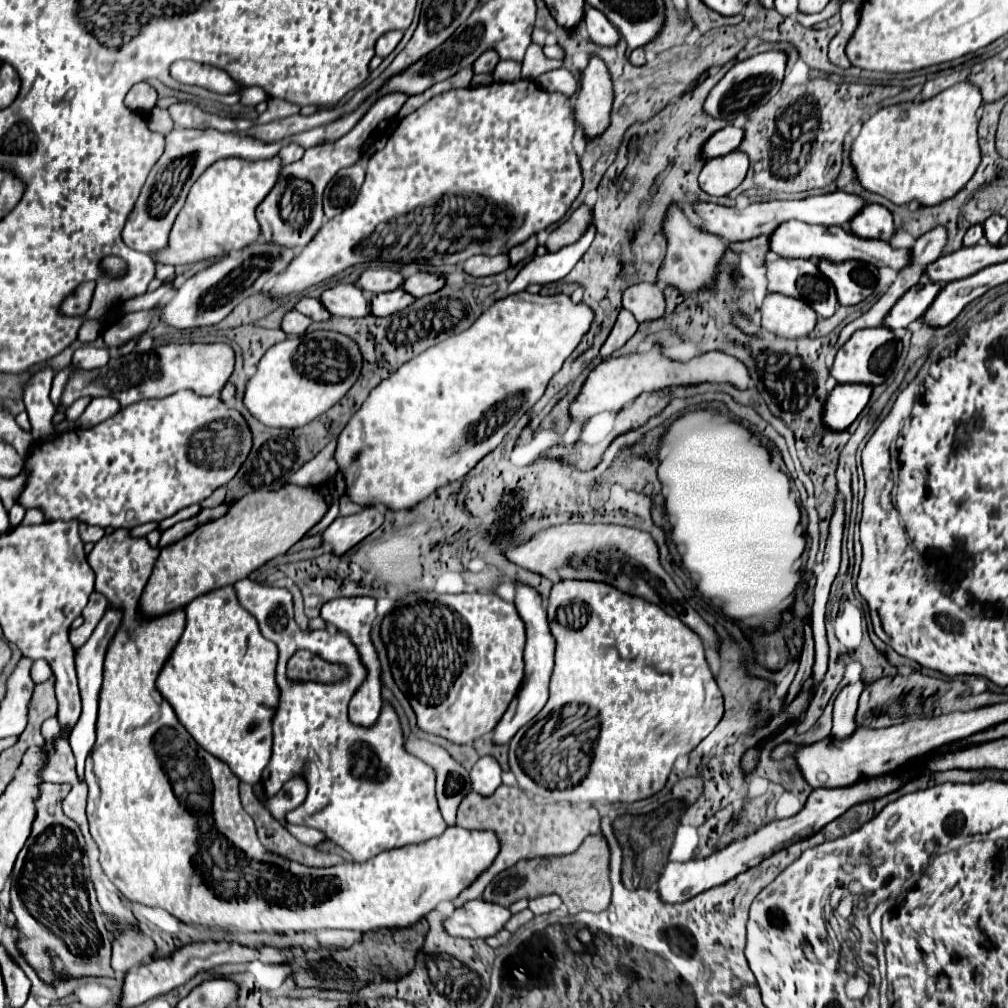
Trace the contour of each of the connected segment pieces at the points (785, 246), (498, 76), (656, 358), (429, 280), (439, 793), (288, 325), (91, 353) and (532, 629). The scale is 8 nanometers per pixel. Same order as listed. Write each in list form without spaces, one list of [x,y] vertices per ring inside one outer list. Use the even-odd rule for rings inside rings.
[[[788,220],[776,228],[776,232],[770,234],[768,246],[774,254],[782,258],[828,258],[832,262],[842,260],[862,260],[874,266],[890,266],[894,270],[902,270],[906,264],[910,264],[910,250],[900,248],[894,250],[884,240],[862,240],[850,232],[846,232],[840,226],[812,226],[798,220]]]
[[[500,60],[498,66],[494,68],[492,76],[496,82],[514,82],[520,80],[520,62],[514,60]]]
[[[654,346],[646,354],[636,354],[632,358],[610,358],[598,364],[586,378],[580,394],[570,404],[570,420],[572,422],[588,422],[592,416],[600,412],[620,412],[624,406],[634,402],[642,392],[658,392],[672,386],[694,386],[704,382],[732,384],[738,390],[746,390],[750,386],[748,370],[740,360],[726,356],[724,352],[706,352],[704,356],[692,358],[692,362],[680,364],[670,358],[660,356],[660,346]]]
[[[418,272],[418,274],[404,280],[402,290],[412,294],[414,298],[420,298],[420,296],[426,296],[426,294],[440,290],[442,286],[444,286],[444,280],[440,276],[434,276],[434,274],[428,274],[428,272]]]
[[[408,736],[404,740],[404,750],[412,756],[418,756],[420,760],[428,762],[436,770],[436,800],[440,814],[448,826],[454,826],[456,810],[462,798],[470,792],[470,780],[468,770],[450,758],[450,754],[434,746],[426,740],[418,740],[414,736]]]
[[[290,310],[290,312],[284,314],[280,328],[282,328],[286,334],[304,334],[304,330],[306,330],[310,324],[312,324],[312,320],[310,320],[308,316],[304,316],[304,314],[296,312],[296,310]]]
[[[82,346],[74,352],[72,364],[82,370],[94,370],[104,364],[108,364],[110,352],[106,348],[94,348],[94,346]]]
[[[516,584],[516,608],[518,608],[520,618],[526,624],[524,682],[522,682],[520,692],[516,694],[514,702],[508,706],[508,712],[504,712],[504,716],[500,718],[500,724],[496,724],[496,728],[492,732],[492,742],[494,744],[508,744],[512,740],[512,736],[544,708],[544,704],[548,700],[548,680],[550,680],[552,666],[554,666],[554,638],[552,638],[550,628],[548,628],[542,598],[538,596],[538,592],[534,588],[524,586],[524,584]]]

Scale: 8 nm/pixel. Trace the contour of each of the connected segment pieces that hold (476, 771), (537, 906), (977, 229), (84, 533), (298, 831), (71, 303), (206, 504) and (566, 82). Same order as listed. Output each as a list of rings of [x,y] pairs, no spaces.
[[[484,756],[480,758],[474,768],[470,770],[470,780],[472,780],[472,792],[480,794],[480,796],[490,796],[494,794],[494,790],[502,784],[500,780],[500,766],[494,758]]]
[[[550,894],[550,896],[540,896],[540,898],[534,898],[530,900],[530,910],[534,914],[548,914],[548,912],[554,912],[562,906],[562,900],[556,896],[556,894]]]
[[[974,224],[974,226],[970,226],[968,232],[964,234],[964,246],[974,246],[974,244],[978,244],[978,242],[982,240],[982,236],[984,236],[984,228],[982,228],[982,224]]]
[[[80,524],[80,538],[84,540],[84,544],[88,544],[88,542],[96,544],[102,536],[104,536],[104,530],[102,528],[88,526],[88,524]]]
[[[286,826],[286,828],[290,830],[290,834],[296,840],[300,840],[306,846],[318,846],[320,842],[326,840],[326,836],[320,830],[314,830],[314,828],[308,828],[308,826]]]
[[[80,284],[80,288],[76,288],[76,292],[68,296],[68,300],[64,300],[60,312],[64,316],[84,316],[92,300],[92,292],[94,292],[94,284]]]
[[[222,486],[222,488],[218,488],[208,500],[204,500],[200,506],[202,506],[202,508],[214,508],[214,506],[220,506],[220,504],[224,502],[224,498],[226,498],[226,488]]]
[[[560,68],[560,70],[552,70],[552,72],[546,72],[542,76],[538,76],[538,86],[544,88],[544,90],[552,90],[552,92],[562,92],[566,96],[574,96],[576,92],[576,82],[574,82],[574,76]]]

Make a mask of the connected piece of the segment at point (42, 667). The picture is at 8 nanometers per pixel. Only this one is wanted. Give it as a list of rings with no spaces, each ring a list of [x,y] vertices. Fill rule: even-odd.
[[[36,660],[36,662],[32,664],[30,676],[32,676],[32,680],[34,680],[36,684],[40,684],[40,682],[48,680],[52,675],[52,670],[46,660]]]

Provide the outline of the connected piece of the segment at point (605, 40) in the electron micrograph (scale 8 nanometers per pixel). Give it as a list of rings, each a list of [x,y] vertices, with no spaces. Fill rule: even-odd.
[[[586,6],[586,10],[584,10],[584,20],[582,20],[582,22],[586,24],[590,38],[592,38],[596,44],[614,46],[614,44],[618,42],[618,38],[620,38],[618,30],[608,22],[608,18],[606,18],[600,10],[596,10],[596,8],[592,8],[592,6]]]

